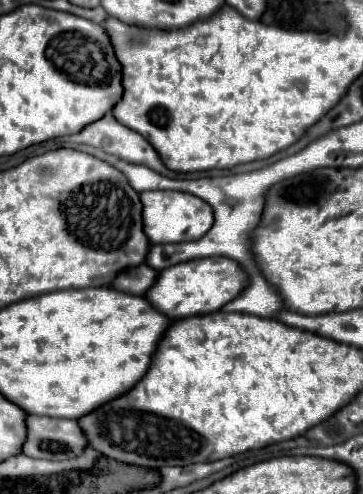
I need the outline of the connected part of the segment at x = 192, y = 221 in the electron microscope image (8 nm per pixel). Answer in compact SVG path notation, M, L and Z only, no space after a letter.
M149 190L149 192L141 192L139 198L141 198L141 204L143 204L145 234L147 234L151 244L197 240L213 226L211 206L197 196L191 196L191 194L185 194L185 192Z

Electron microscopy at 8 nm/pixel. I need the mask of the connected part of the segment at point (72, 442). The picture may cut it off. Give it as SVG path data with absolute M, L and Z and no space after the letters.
M27 416L25 426L27 432L21 454L31 458L65 460L77 456L87 446L87 440L83 438L77 420Z

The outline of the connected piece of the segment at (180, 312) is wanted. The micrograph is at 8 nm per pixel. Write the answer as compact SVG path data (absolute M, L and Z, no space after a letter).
M203 258L181 262L177 266L161 270L157 282L153 282L153 286L145 292L145 298L151 302L155 310L165 314L167 318L179 320L185 316L221 310L229 300L233 300L243 290L243 286L247 286L247 276L237 262L229 258Z

